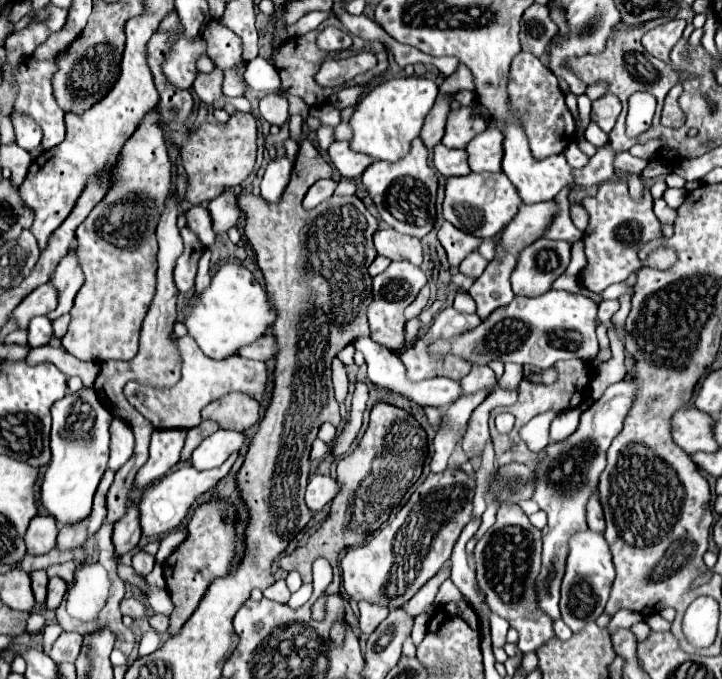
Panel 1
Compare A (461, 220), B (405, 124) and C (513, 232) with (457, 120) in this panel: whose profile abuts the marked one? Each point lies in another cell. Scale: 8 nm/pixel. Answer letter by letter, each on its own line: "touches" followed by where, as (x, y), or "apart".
A: apart
B: apart
C: apart

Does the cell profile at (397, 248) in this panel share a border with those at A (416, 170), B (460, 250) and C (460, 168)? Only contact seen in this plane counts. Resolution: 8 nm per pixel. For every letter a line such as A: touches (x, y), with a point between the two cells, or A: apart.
A: touches (402, 233)
B: apart
C: apart

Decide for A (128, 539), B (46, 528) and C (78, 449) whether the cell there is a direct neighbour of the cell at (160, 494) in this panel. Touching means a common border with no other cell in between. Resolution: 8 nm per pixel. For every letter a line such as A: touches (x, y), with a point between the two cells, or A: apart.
A: touches (139, 519)
B: apart
C: apart

